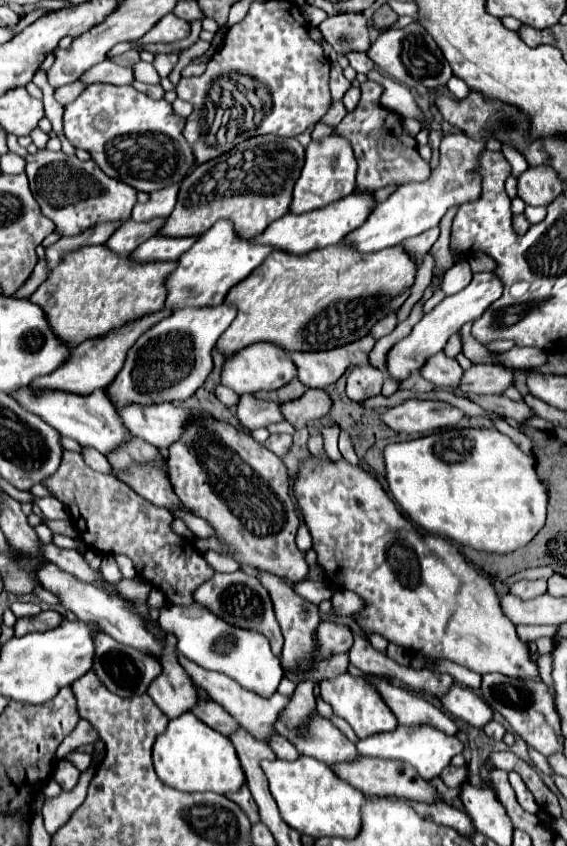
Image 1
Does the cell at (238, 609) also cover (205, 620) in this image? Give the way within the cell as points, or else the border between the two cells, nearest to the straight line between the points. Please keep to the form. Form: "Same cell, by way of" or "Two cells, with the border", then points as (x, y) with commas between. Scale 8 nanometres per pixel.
Two cells, with the border (194, 602), (207, 606), (207, 609), (210, 609), (217, 617), (222, 617), (225, 621), (228, 621), (228, 624), (263, 633), (270, 641), (273, 652)

